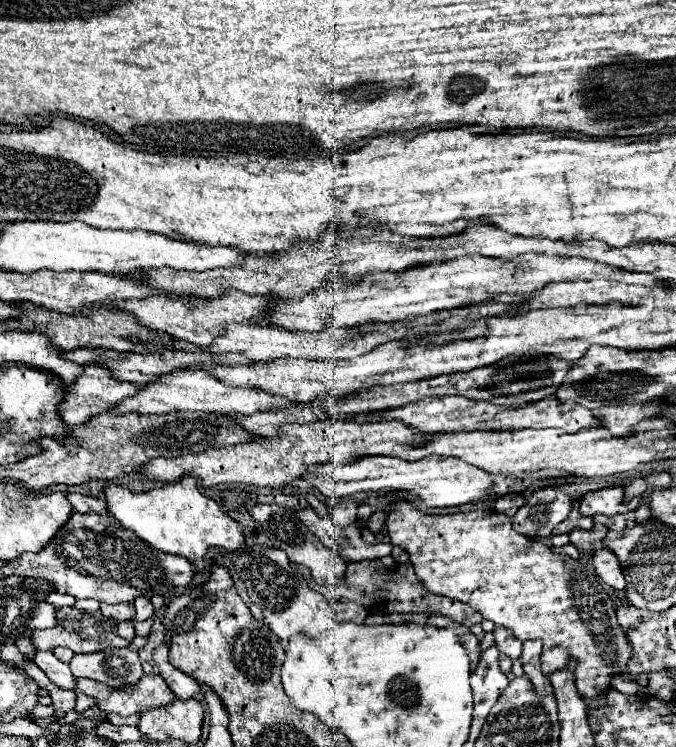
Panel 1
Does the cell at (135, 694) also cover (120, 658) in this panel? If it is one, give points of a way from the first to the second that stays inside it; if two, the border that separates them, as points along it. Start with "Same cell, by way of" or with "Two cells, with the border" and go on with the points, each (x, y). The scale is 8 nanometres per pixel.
Two cells, with the border (75, 679), (89, 678), (110, 685), (112, 688), (122, 688), (126, 684), (137, 684), (137, 681), (144, 674)

